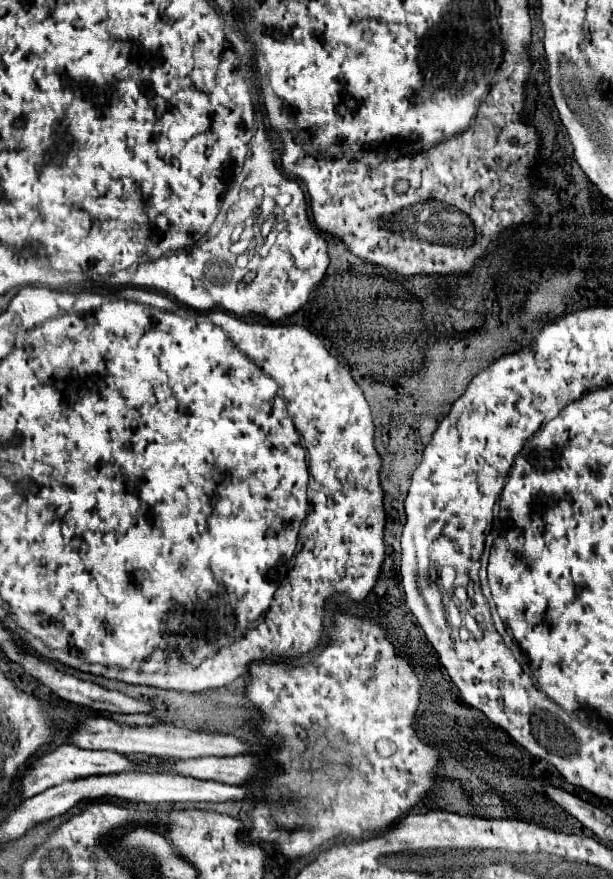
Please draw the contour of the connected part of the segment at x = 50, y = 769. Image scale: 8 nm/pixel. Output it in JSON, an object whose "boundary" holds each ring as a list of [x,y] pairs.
{"boundary":[[[66,744],[34,760],[34,766],[28,768],[28,774],[22,778],[20,794],[22,798],[32,798],[44,792],[46,788],[62,784],[64,780],[76,780],[76,778],[98,776],[98,774],[114,774],[114,772],[130,772],[130,770],[136,770],[136,760],[130,756],[110,752],[110,750],[84,750],[84,748],[74,748],[72,744]]]}

